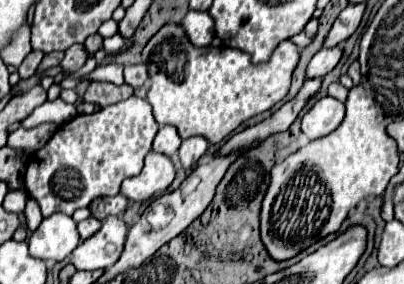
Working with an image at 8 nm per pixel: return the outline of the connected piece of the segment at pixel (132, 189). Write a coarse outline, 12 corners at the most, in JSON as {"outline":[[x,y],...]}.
{"outline":[[151,151],[139,175],[125,179],[121,193],[147,201],[175,179],[171,159]]}

